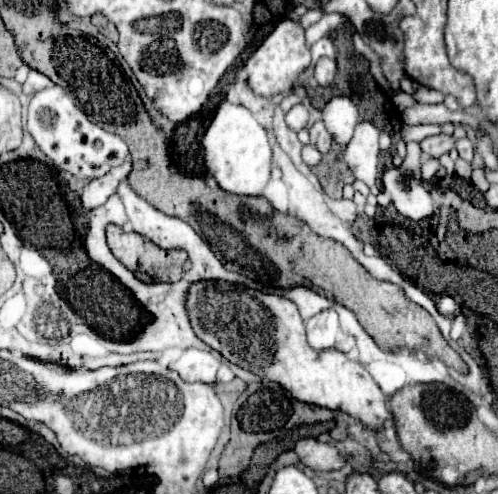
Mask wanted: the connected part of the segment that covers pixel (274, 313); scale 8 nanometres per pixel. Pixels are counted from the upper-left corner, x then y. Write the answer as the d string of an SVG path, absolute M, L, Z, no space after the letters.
M194 283L188 293L188 313L192 319L192 329L196 335L208 343L212 349L220 351L230 363L252 371L254 375L260 375L268 381L274 381L282 385L290 395L302 403L318 405L332 411L344 411L350 417L358 419L364 427L382 431L384 421L392 421L394 415L390 411L390 397L376 385L372 375L358 363L350 361L344 353L336 349L328 351L314 351L306 341L304 321L292 301L278 295L266 295L256 289L248 289L244 285L232 285L232 283Z

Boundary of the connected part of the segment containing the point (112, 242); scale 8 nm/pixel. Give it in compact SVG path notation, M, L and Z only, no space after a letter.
M108 227L108 245L114 253L114 257L126 265L138 279L148 279L148 281L180 281L182 277L182 267L188 259L184 251L168 251L152 243L140 233L124 233L120 227Z

